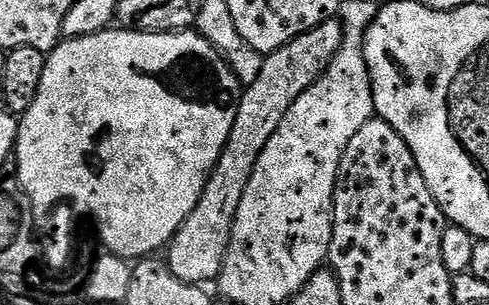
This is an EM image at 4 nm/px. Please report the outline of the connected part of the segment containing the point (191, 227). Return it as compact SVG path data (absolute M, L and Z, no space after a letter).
M339 21L324 22L318 28L290 40L290 44L278 48L261 61L264 63L256 79L247 83L234 128L230 128L230 140L226 140L226 148L194 212L186 216L182 228L166 247L167 264L178 280L209 284L219 279L228 255L238 204L242 204L242 196L254 176L260 153L270 143L274 132L278 131L287 112L294 107L294 102L327 72L327 66L343 43L343 32Z

